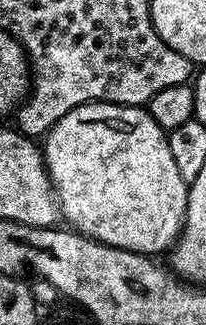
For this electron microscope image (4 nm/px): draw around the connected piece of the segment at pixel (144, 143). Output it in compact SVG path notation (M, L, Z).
M88 102L79 108L71 108L71 112L67 112L67 116L63 116L63 120L59 120L59 124L55 124L44 134L43 157L49 173L49 182L53 185L53 193L57 195L60 217L64 221L66 218L69 221L66 223L78 234L93 238L96 242L102 242L108 246L134 250L136 254L150 256L164 255L176 243L177 237L181 235L181 228L185 225L189 187L183 180L183 176L179 176L179 168L175 165L175 159L171 156L168 133L162 126L155 124L155 120L150 116L148 109L139 106L120 106L114 102Z

